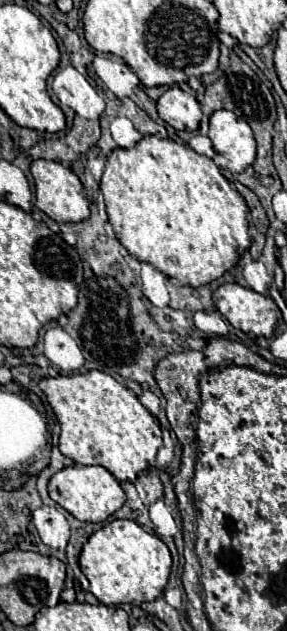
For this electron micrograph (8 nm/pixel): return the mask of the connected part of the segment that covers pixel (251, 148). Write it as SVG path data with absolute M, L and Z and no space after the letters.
M217 110L209 118L209 138L213 142L213 148L217 154L227 158L227 170L229 172L243 172L255 162L255 138L249 128L249 124L243 118L237 118L229 110Z

